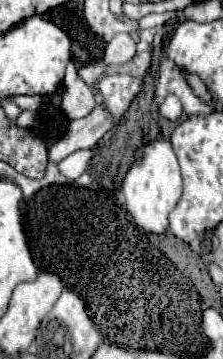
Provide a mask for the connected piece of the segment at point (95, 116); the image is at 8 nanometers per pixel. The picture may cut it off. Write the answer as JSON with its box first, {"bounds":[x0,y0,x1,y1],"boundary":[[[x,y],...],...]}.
{"bounds":[49,105,115,163],"boundary":[[[97,105],[87,117],[69,123],[65,135],[53,143],[49,157],[55,163],[59,163],[73,151],[91,149],[109,129],[113,129],[113,125],[115,125],[115,117],[111,117],[111,113],[107,113],[103,105]]]}

